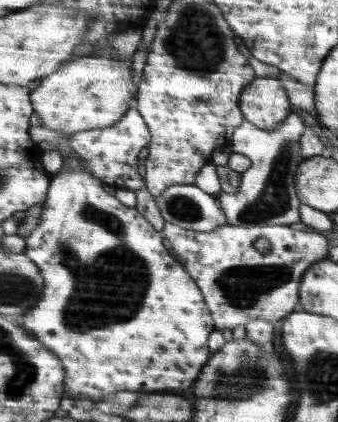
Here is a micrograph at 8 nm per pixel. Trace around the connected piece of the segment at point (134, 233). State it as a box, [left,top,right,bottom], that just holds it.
[17,126,216,403]

